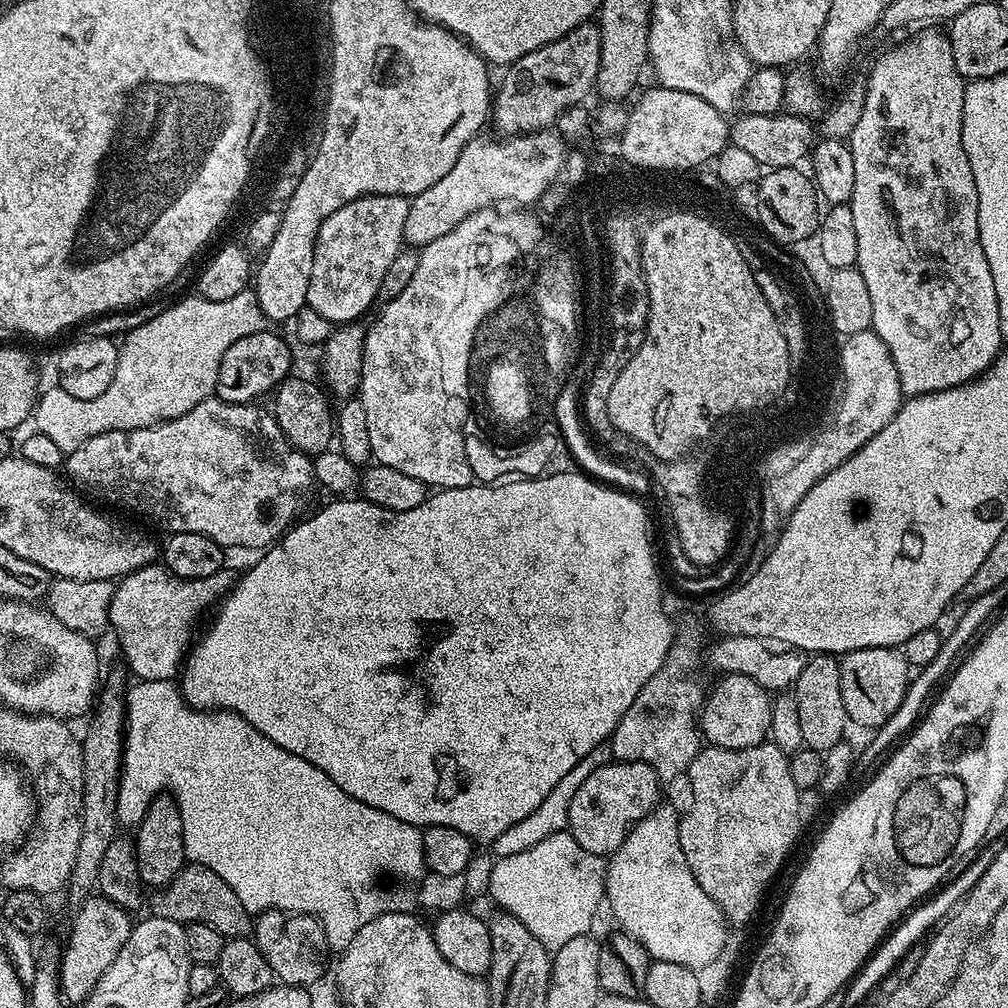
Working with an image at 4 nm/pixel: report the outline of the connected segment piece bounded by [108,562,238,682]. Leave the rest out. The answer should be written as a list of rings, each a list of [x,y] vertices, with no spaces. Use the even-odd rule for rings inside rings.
[[[153,562],[134,570],[115,585],[108,622],[111,631],[116,631],[123,663],[137,681],[172,680],[181,671],[194,640],[192,631],[196,623],[211,604],[219,605],[238,579],[237,573],[228,571],[184,580],[163,563]]]

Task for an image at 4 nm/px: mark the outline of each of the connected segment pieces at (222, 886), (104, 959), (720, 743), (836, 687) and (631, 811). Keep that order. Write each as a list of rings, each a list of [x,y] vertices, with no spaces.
[[[185,863],[184,867],[169,884],[157,888],[151,893],[151,915],[170,918],[185,926],[194,922],[206,922],[218,930],[226,938],[244,938],[253,931],[254,916],[246,906],[242,906],[242,898],[214,874],[214,870],[203,868],[201,864]]]
[[[92,894],[80,907],[75,909],[76,917],[72,920],[72,929],[68,932],[68,945],[60,956],[60,991],[63,999],[79,1006],[98,986],[100,975],[118,958],[126,938],[132,933],[133,917],[124,908],[111,904],[109,900]]]
[[[749,676],[719,677],[713,688],[705,695],[699,717],[703,739],[714,748],[749,748],[765,743],[770,736],[770,714],[773,697]]]
[[[812,654],[806,666],[798,669],[794,676],[794,695],[798,702],[798,718],[802,725],[802,738],[805,745],[818,753],[825,753],[830,746],[845,739],[844,727],[850,721],[843,705],[840,660],[832,654]]]
[[[637,760],[613,762],[594,770],[582,786],[578,786],[578,794],[570,802],[567,831],[583,849],[600,857],[607,857],[615,852],[618,846],[628,837],[631,830],[646,814],[656,809],[661,803],[660,787],[662,781],[656,771]]]

